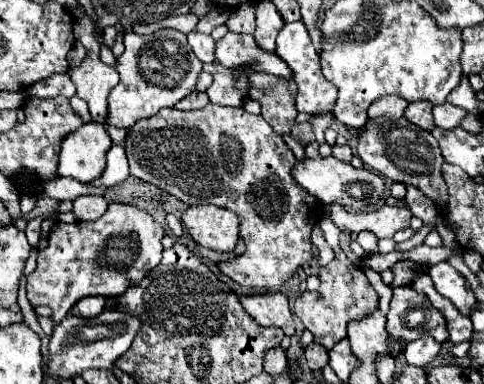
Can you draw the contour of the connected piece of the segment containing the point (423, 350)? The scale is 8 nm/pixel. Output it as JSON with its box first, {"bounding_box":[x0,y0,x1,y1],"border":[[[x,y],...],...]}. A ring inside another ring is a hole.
{"bounding_box":[404,335,440,367],"border":[[[424,335],[412,343],[406,345],[404,349],[404,355],[406,355],[406,361],[410,365],[418,365],[418,367],[426,367],[428,363],[434,361],[434,357],[438,357],[440,353],[440,343],[436,343],[432,337]]]}

